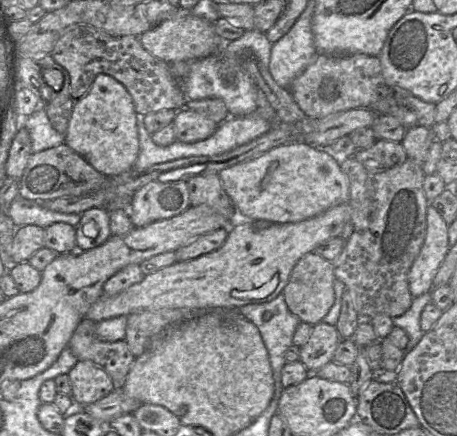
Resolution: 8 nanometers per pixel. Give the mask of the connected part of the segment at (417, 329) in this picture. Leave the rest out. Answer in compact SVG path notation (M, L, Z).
M432 291L413 298L411 307L401 316L392 318L394 327L403 329L409 338L404 349L405 355L421 341L424 332L421 330L420 317L424 307L432 301Z

